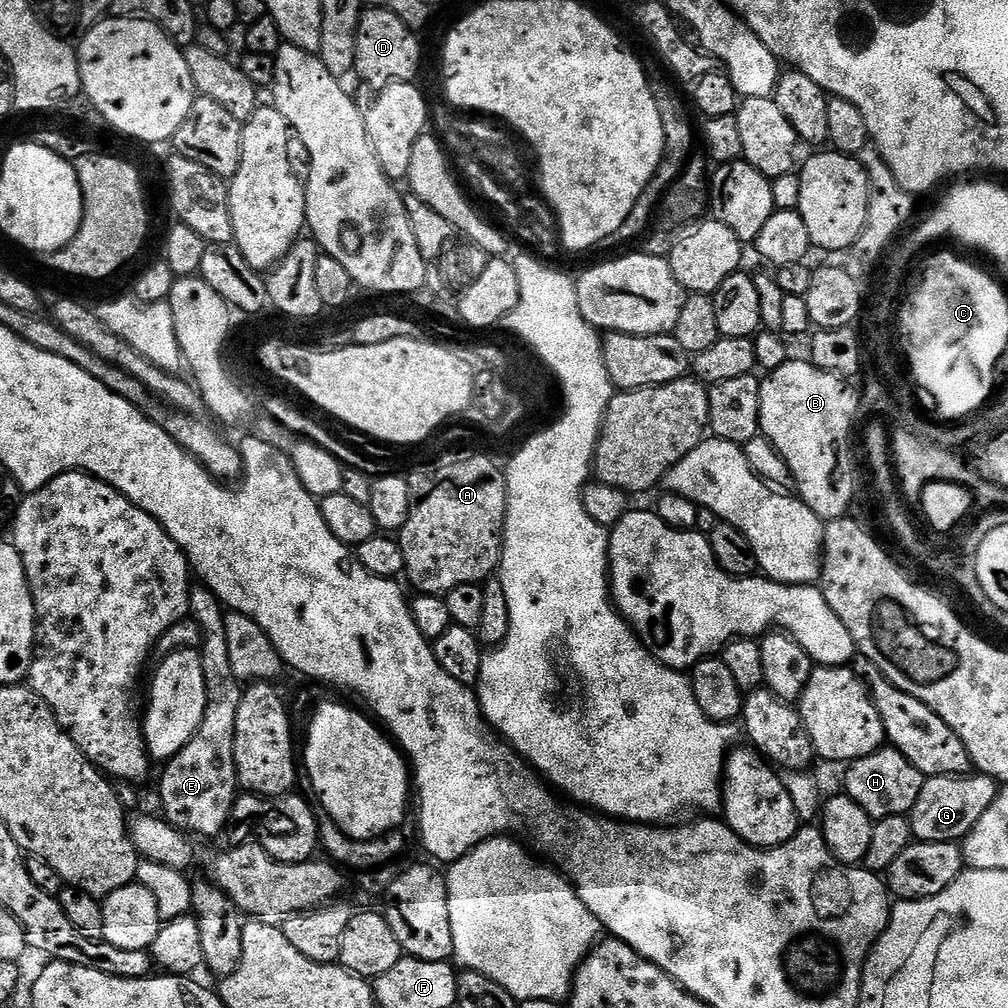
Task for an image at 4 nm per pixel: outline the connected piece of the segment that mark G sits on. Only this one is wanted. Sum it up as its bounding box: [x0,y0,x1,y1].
[907,774,997,844]

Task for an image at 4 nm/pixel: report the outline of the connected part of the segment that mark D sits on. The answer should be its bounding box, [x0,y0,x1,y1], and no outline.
[355,8,421,90]

